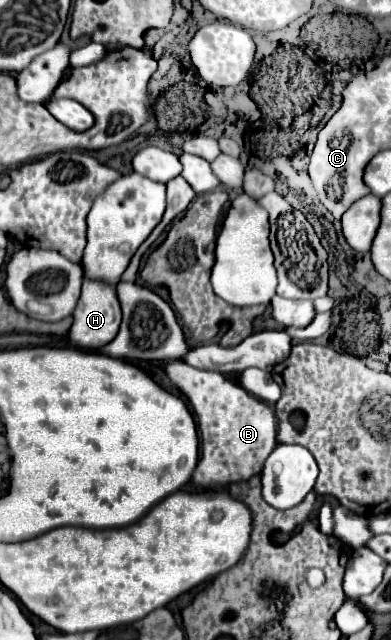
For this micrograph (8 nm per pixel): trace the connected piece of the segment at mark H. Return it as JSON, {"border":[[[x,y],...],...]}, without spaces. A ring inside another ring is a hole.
{"border":[[[84,279],[82,297],[78,299],[78,305],[74,309],[74,323],[68,331],[70,343],[78,349],[98,351],[116,337],[118,327],[120,327],[120,305],[118,305],[118,297],[116,297],[116,287],[104,285],[100,281]]]}

